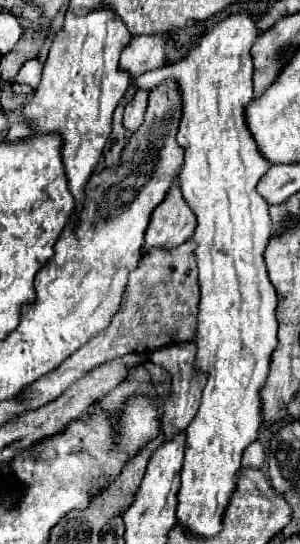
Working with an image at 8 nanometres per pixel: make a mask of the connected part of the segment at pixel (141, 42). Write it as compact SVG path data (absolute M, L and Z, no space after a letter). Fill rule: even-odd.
M155 33L155 35L137 35L133 45L125 49L121 55L121 65L133 73L133 77L163 67L165 65L165 47L169 43L169 33Z

